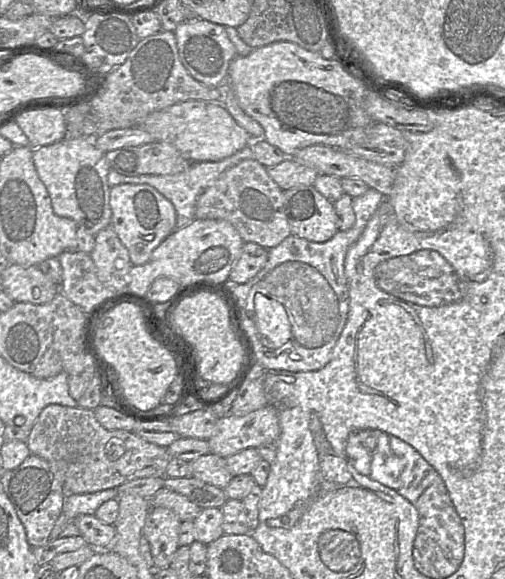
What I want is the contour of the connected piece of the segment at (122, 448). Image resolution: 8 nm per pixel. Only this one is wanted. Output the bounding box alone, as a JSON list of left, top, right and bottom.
[26,404,171,497]

